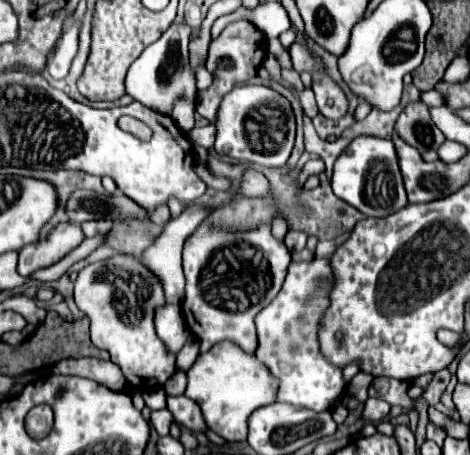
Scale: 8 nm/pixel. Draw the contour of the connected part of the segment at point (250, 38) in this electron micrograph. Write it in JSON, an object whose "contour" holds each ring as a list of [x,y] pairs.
{"contour":[[[234,21],[230,23],[212,43],[210,43],[210,53],[208,53],[208,71],[212,71],[214,75],[214,85],[202,93],[198,93],[198,113],[208,119],[214,121],[216,113],[218,113],[218,105],[222,101],[222,97],[238,83],[248,81],[250,77],[256,75],[262,59],[266,53],[266,39],[264,35],[250,23],[250,21]]]}

